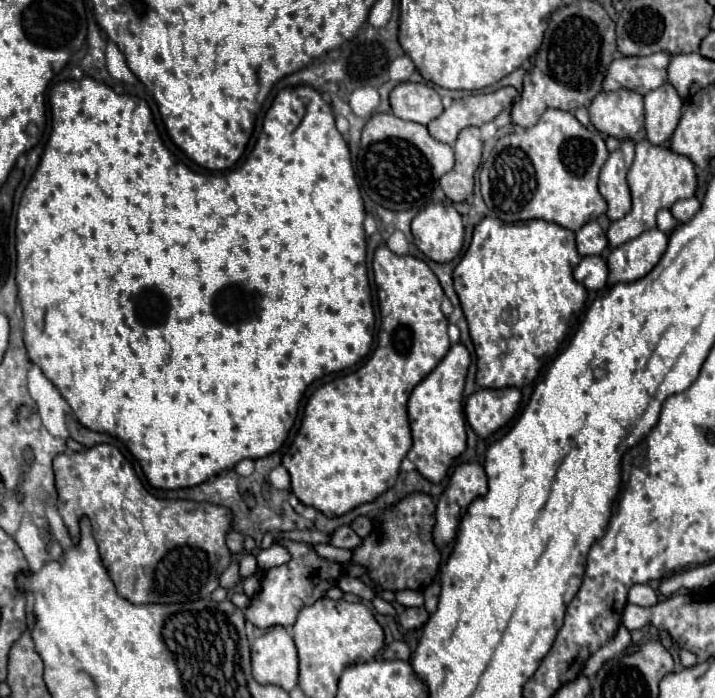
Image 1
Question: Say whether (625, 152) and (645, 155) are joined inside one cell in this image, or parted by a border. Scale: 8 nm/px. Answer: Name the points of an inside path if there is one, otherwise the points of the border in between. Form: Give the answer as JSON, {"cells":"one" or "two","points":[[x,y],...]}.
{"cells":"two","points":[[612,222],[624,218],[632,209],[627,175],[635,156],[635,144]]}

